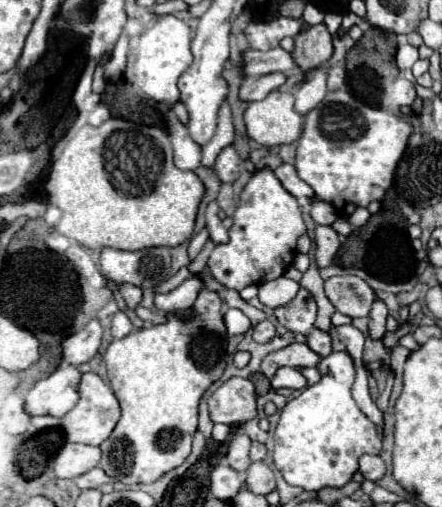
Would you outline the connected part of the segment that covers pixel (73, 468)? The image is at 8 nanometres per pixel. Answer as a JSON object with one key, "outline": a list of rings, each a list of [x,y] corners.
{"outline":[[[65,444],[53,462],[53,472],[57,474],[57,478],[75,478],[95,468],[99,460],[101,450],[97,446]]]}

